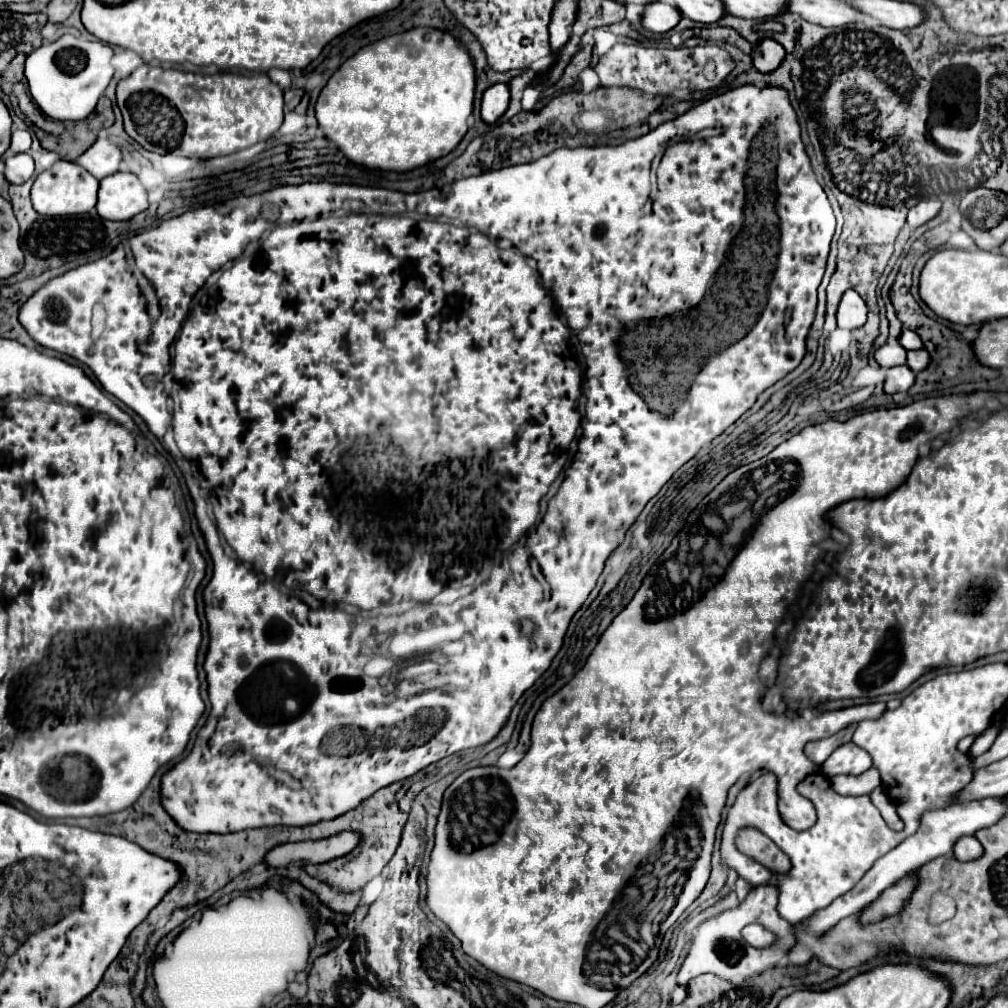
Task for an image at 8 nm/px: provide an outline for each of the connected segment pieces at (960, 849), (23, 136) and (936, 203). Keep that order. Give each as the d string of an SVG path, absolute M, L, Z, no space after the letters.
M971 835L971 837L961 837L955 847L953 847L953 853L959 861L971 861L971 859L977 859L981 853L983 853L983 847L981 843Z
M13 131L9 151L11 151L11 153L23 153L23 151L27 151L29 147L31 147L31 133L29 133L29 131Z
M925 199L925 201L919 201L917 205L913 205L909 209L909 215L907 215L907 223L911 225L911 229L927 223L931 217L935 217L941 209L941 201L939 199Z

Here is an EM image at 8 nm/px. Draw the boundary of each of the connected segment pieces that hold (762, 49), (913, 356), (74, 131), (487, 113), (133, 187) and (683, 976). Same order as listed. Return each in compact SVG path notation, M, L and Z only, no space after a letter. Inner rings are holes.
M763 39L753 51L753 65L759 73L771 73L771 69L779 67L783 59L785 59L785 49L773 39Z
M925 349L919 351L907 351L907 367L915 373L923 371L929 365L929 353Z
M85 121L67 123L65 133L59 137L53 137L49 133L41 135L41 145L47 151L55 151L59 159L77 161L77 157L97 139L97 131L91 129Z
M495 83L483 93L481 117L485 123L495 123L509 105L509 87L505 83Z
M113 173L101 179L97 213L103 219L127 221L149 207L147 189L133 173Z
M759 885L753 887L747 897L733 909L725 909L719 915L703 921L695 933L695 939L689 947L689 953L679 969L677 975L677 983L679 985L687 985L689 979L705 975L705 973L713 973L717 977L723 979L735 979L735 981L743 981L751 975L759 975L771 967L777 967L781 963L785 963L785 947L789 947L791 941L791 931L789 931L789 923L785 919L781 919L781 915L777 913L777 889L773 885ZM749 923L759 923L765 929L773 931L777 937L781 937L781 945L775 947L767 947L767 949L755 949L751 945L747 945L741 937L741 929Z

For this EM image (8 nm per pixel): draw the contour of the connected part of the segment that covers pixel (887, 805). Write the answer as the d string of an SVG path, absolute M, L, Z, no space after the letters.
M877 787L877 789L871 793L871 801L873 801L873 805L881 811L885 823L887 823L891 829L903 827L903 821L897 817L897 807L895 807L895 803L891 801L891 797L885 795L883 787Z

